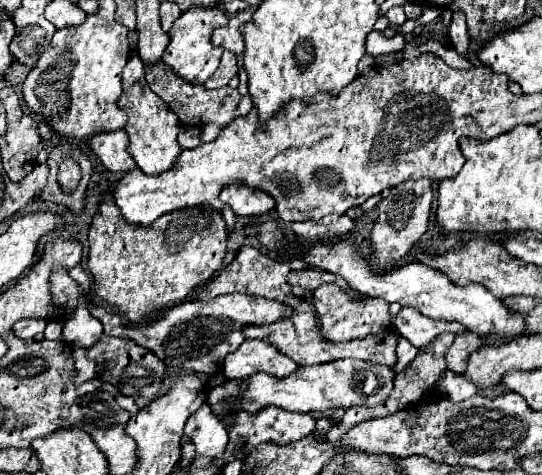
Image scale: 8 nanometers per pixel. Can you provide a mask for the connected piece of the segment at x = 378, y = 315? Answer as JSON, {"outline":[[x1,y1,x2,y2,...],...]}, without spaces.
{"outline":[[322,284,314,292,314,306,318,310,322,334,332,342,348,342,354,338,366,338,368,334,379,334,390,328,390,304,380,298,352,298,346,290,336,284]]}

